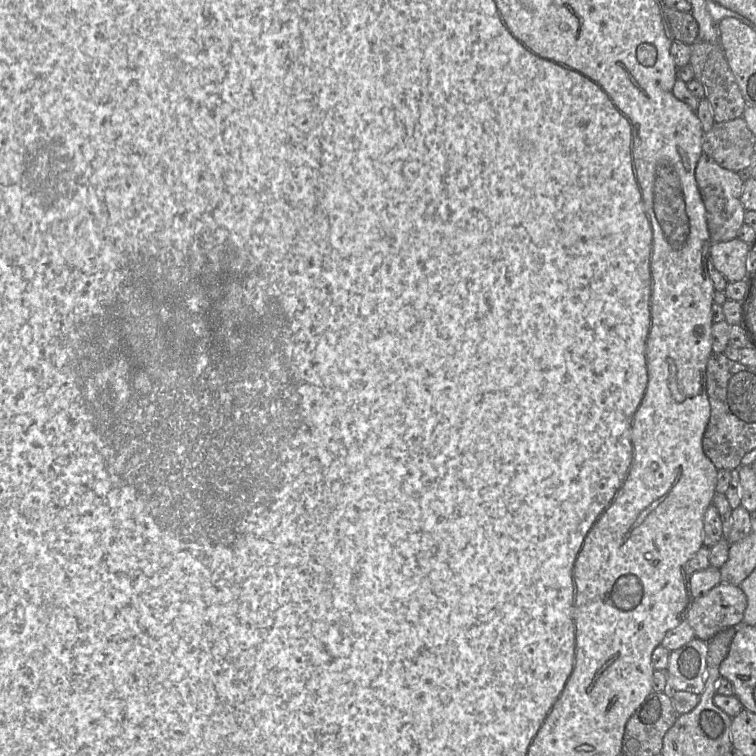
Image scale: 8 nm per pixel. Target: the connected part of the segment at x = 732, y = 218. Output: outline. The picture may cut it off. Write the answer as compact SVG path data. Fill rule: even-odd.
M702 153L695 169L696 183L706 210L706 221L711 242L724 242L737 237L744 224L745 209L741 202L743 181L738 173L718 165L711 157Z

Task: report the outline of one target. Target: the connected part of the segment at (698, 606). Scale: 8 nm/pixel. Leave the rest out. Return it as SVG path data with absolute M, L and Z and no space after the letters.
M720 582L704 596L694 599L686 615L686 620L694 630L696 638L709 641L722 630L743 624L746 607L747 599L739 586Z

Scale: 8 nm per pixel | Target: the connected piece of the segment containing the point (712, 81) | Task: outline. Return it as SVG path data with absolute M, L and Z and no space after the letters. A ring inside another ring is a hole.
M696 39L691 44L689 64L693 68L694 79L700 82L705 89L705 98L710 103L714 121L718 123L741 117L746 103L731 72L721 45Z

